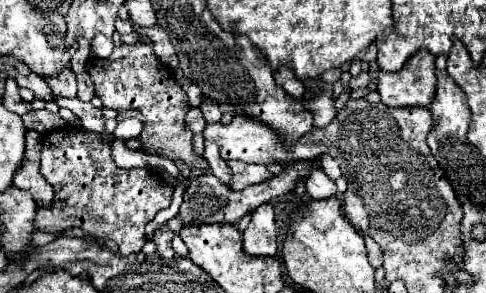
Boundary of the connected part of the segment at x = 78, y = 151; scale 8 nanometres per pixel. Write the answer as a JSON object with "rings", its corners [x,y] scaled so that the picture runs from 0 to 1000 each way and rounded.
{"rings":[[[167,440],[144,444],[111,444],[107,457],[95,457],[86,471],[86,567],[82,567],[86,601],[95,608],[95,621],[103,621],[103,635],[111,642],[111,683],[107,703],[91,710],[78,703],[74,717],[74,744],[70,744],[70,778],[82,792],[99,792],[99,799],[119,799],[136,778],[169,778],[173,792],[181,792],[185,805],[193,805],[198,819],[235,819],[247,846],[247,860],[255,874],[288,860],[300,805],[296,805],[296,778],[309,751],[317,751],[317,737],[346,710],[354,696],[354,635],[337,628],[337,614],[317,608],[313,580],[300,573],[243,573],[226,532],[226,498],[222,485],[210,478],[206,457]]]}

